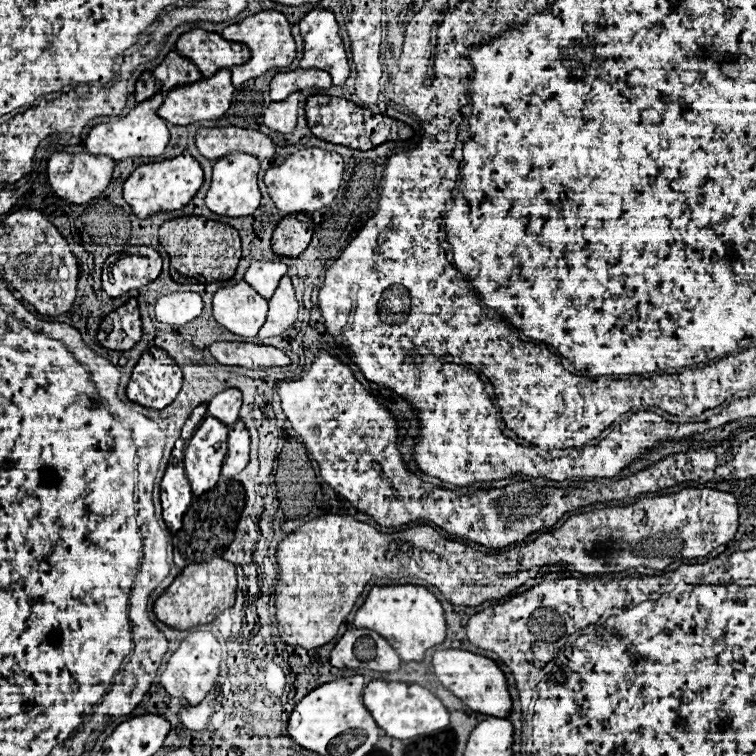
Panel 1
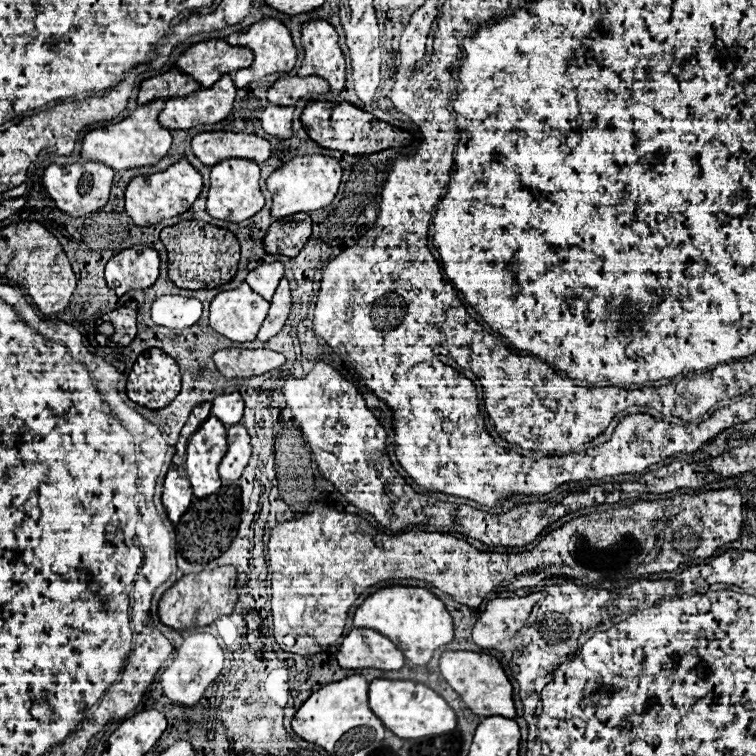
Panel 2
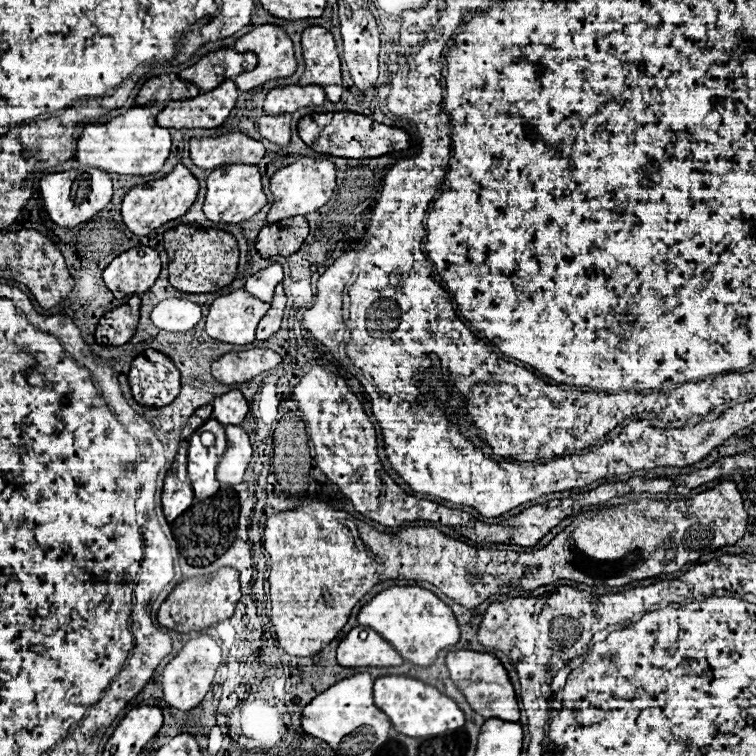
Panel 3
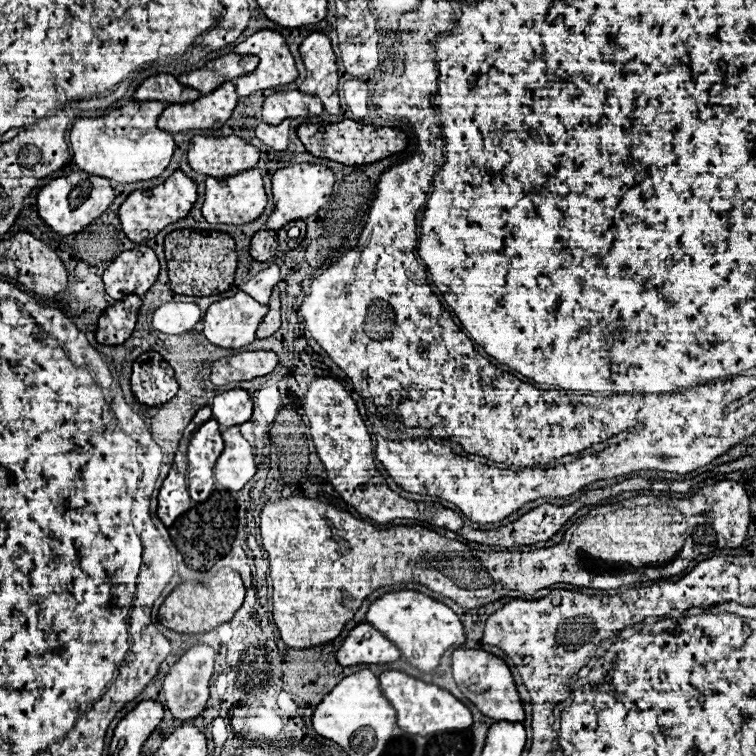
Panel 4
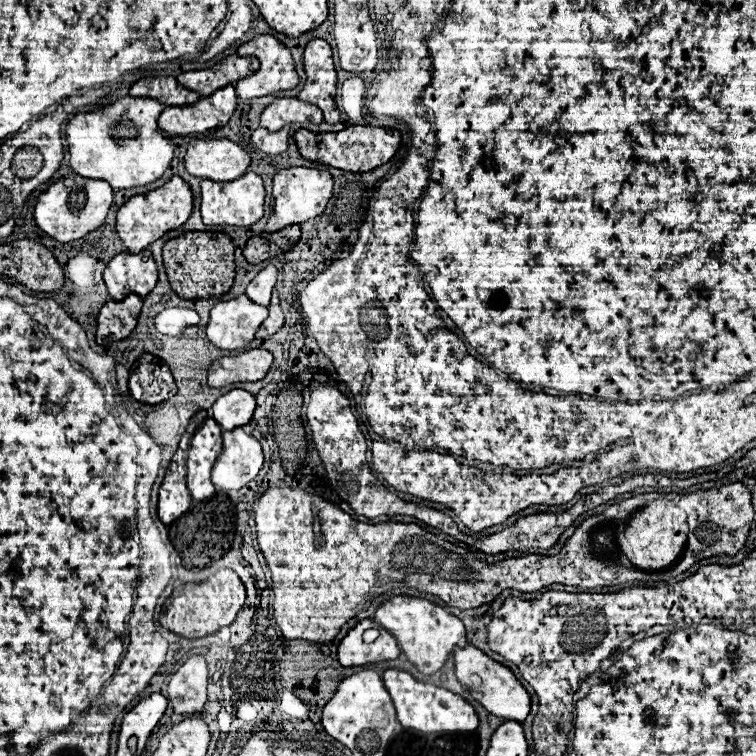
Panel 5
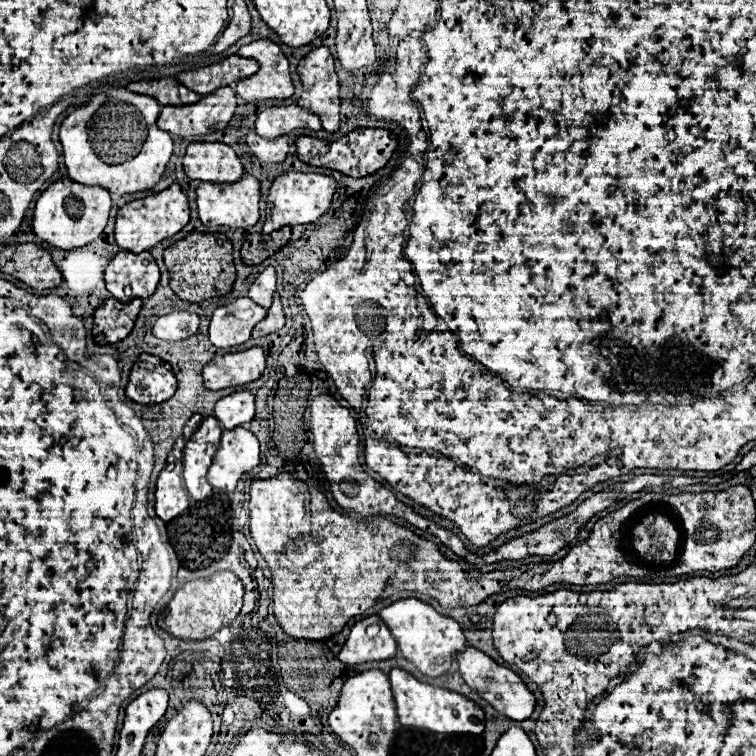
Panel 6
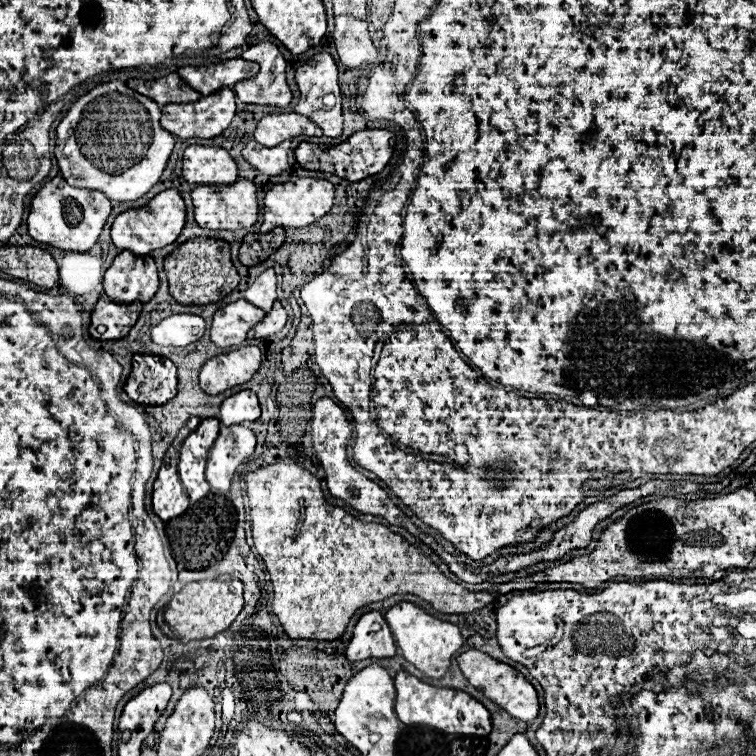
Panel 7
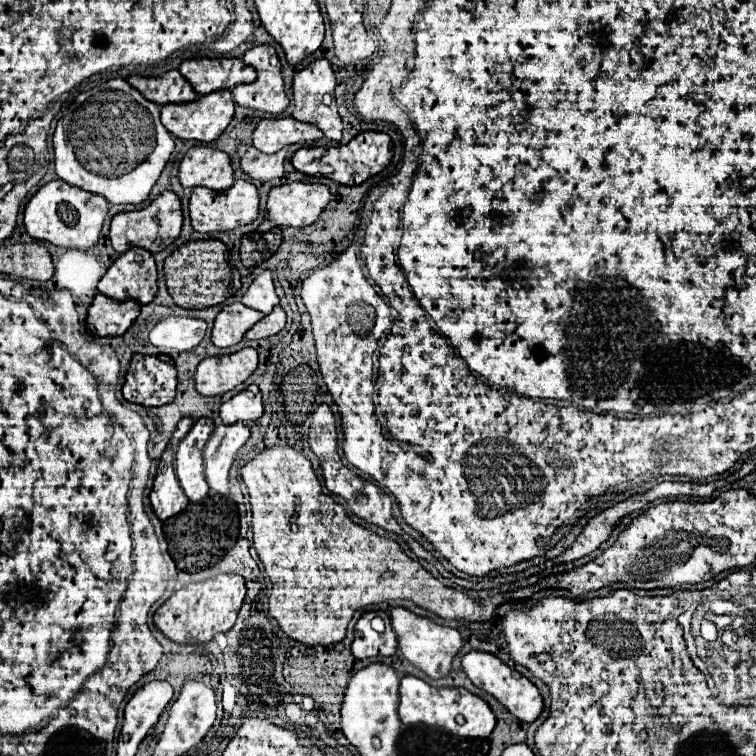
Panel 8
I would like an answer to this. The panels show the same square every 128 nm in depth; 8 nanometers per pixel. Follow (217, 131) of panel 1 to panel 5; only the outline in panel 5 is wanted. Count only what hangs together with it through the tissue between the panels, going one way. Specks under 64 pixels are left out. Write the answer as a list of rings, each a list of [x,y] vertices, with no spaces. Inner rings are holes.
[[[192,140],[184,156],[186,172],[214,182],[232,182],[248,172],[250,156],[232,140]]]

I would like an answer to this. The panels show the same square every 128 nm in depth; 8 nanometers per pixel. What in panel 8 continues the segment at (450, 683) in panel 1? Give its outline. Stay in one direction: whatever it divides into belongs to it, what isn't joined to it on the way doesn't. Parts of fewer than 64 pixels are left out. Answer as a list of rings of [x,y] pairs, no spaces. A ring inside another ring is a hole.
[[[472,650],[462,658],[462,668],[464,668],[464,672],[468,674],[468,678],[472,680],[474,686],[478,686],[478,688],[486,690],[488,694],[492,694],[502,706],[506,706],[522,722],[532,724],[540,716],[540,712],[544,708],[544,698],[542,698],[540,690],[528,678],[524,678],[520,672],[512,670],[502,660],[498,660],[494,654]]]

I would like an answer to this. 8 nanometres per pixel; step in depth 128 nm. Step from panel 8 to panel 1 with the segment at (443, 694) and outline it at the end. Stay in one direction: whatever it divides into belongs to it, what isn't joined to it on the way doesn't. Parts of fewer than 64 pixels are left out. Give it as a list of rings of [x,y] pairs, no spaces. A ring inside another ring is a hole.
[[[372,680],[364,688],[364,704],[378,722],[378,726],[390,738],[414,738],[430,732],[440,732],[448,728],[450,714],[444,704],[426,688],[410,682],[386,682],[386,680]]]

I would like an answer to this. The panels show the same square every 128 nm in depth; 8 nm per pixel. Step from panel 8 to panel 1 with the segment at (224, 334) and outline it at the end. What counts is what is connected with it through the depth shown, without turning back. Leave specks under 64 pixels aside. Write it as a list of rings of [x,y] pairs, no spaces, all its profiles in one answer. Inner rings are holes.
[[[244,280],[230,288],[218,288],[212,302],[214,320],[238,336],[256,336],[266,322],[268,300],[258,296]]]

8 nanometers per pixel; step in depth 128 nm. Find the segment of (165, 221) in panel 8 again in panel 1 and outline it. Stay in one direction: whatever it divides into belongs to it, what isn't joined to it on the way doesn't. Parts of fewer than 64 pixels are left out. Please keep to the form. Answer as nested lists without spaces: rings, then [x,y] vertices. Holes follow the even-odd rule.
[[[184,152],[172,160],[144,164],[136,168],[130,174],[130,178],[124,182],[124,200],[130,204],[132,212],[138,218],[150,218],[154,214],[174,212],[184,208],[196,196],[202,182],[204,182],[204,174],[200,164],[188,152]]]

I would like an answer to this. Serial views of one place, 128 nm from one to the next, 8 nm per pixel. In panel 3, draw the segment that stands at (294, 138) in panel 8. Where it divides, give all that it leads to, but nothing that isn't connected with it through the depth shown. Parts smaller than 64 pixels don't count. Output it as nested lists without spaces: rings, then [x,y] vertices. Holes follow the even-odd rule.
[[[284,86],[268,92],[264,100],[264,114],[294,114],[306,106],[322,106],[326,102],[326,94],[318,86]]]

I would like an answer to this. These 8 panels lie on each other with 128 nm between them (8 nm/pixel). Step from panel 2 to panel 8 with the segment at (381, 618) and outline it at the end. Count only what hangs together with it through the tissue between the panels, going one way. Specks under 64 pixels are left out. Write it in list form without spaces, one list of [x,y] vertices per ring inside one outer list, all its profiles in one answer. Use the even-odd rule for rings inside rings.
[[[392,608],[390,620],[392,620],[392,628],[394,628],[396,638],[398,638],[398,648],[410,664],[414,664],[416,668],[426,672],[430,678],[444,678],[450,674],[452,658],[458,654],[458,650],[464,644],[458,630],[434,624],[432,620],[420,618],[406,608]]]

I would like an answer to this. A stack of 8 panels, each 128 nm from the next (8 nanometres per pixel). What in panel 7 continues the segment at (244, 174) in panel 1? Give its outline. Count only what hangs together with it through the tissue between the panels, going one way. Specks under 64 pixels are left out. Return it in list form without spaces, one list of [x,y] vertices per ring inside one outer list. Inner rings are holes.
[[[238,178],[230,186],[196,186],[192,190],[192,202],[196,224],[206,230],[238,230],[248,228],[258,220],[256,186],[246,178]]]

